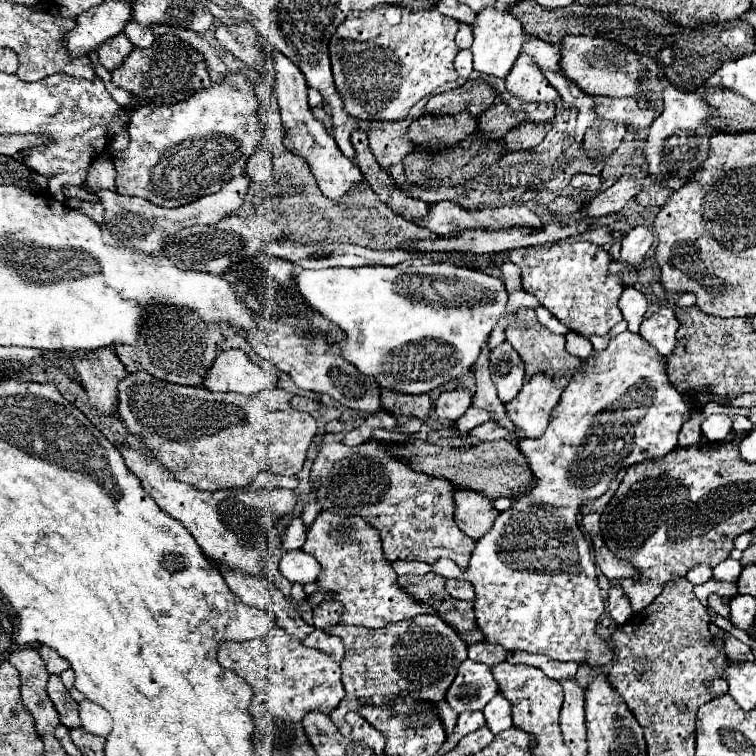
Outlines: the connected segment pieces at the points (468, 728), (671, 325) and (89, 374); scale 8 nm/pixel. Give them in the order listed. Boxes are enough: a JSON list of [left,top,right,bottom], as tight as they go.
[[438,711,486,755],[640,306,679,357],[72,347,128,415]]

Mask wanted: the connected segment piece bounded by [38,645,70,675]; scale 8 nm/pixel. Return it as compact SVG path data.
M42 645L38 651L40 651L40 655L42 655L44 663L46 663L46 669L48 669L50 673L56 673L56 675L60 675L62 671L66 671L66 669L70 667L70 663L68 663L64 657L60 657L56 651L52 651L50 647Z

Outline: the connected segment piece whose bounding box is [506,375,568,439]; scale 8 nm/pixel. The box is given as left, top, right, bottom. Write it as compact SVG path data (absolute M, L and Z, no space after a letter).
M534 375L524 383L516 399L506 405L508 419L524 433L524 437L536 439L546 431L552 409L558 405L566 383L566 377L552 379L548 375Z

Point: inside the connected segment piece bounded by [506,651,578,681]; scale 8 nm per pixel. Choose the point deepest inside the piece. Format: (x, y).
(555, 670)

